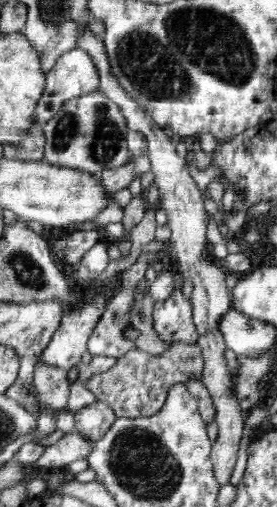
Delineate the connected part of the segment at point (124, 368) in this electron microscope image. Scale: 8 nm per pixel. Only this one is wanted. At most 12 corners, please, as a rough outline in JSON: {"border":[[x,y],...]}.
{"border":[[197,341],[135,348],[84,387],[116,418],[152,416],[202,383]]}

